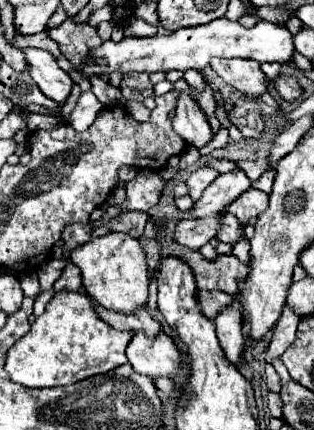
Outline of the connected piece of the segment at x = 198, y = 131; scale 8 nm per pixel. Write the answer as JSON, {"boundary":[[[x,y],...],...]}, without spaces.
{"boundary":[[[184,79],[172,83],[172,87],[174,87],[174,91],[178,91],[176,119],[174,119],[172,127],[188,145],[200,149],[210,141],[210,125],[206,121],[206,115],[194,101],[190,87]]]}

